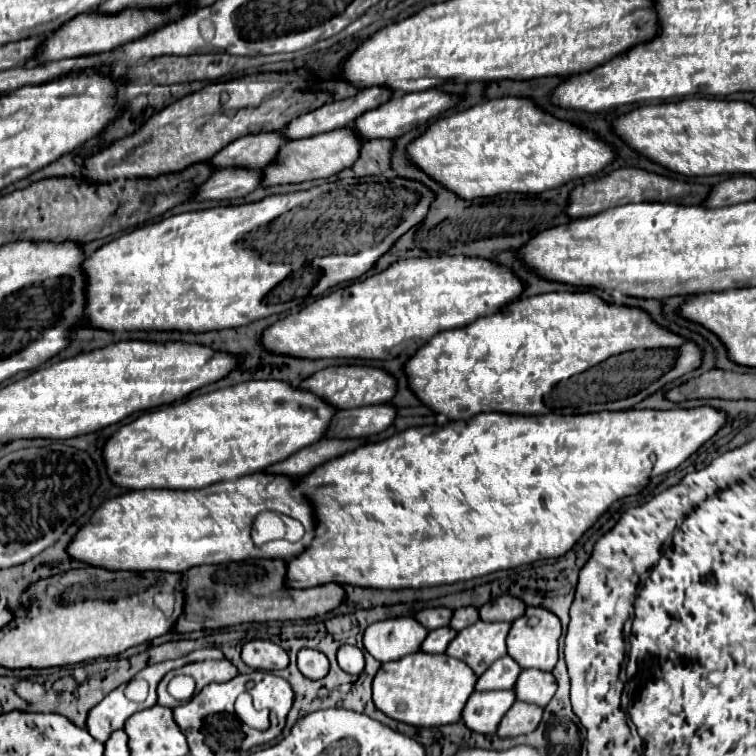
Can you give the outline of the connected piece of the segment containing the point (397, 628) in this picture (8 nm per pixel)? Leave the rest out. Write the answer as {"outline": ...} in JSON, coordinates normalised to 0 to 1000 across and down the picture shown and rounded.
{"outline":[[[520,816],[488,827],[480,840],[480,853],[499,874],[512,877],[554,861],[565,837],[546,816]]]}

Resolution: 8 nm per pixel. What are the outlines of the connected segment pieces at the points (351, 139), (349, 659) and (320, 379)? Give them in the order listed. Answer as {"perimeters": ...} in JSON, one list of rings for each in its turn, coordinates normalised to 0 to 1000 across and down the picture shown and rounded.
{"perimeters":[[[[464,168],[440,171],[433,176],[422,176],[403,184],[380,187],[374,197],[366,202],[364,213],[348,224],[348,245],[374,245],[374,242],[398,242],[406,237],[425,237],[448,229],[456,221],[464,221],[478,202],[478,192],[483,189],[480,181],[475,181]]],[[[454,853],[448,861],[446,861],[446,877],[454,888],[464,890],[464,893],[475,893],[483,882],[483,872],[480,872],[480,864],[478,858],[467,856],[467,853]]],[[[446,483],[446,485],[433,485],[433,488],[419,491],[409,501],[403,501],[398,512],[419,520],[422,525],[427,525],[433,533],[443,536],[446,541],[467,541],[467,538],[517,530],[525,520],[525,501],[517,493],[512,493],[509,488],[501,488],[501,485]]]]}

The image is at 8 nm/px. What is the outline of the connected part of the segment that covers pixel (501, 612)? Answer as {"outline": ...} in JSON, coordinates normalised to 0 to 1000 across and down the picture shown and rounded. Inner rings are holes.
{"outline":[[[663,787],[663,790],[655,790],[647,798],[642,798],[634,806],[634,813],[639,821],[673,821],[676,824],[684,816],[689,816],[694,811],[694,806],[697,803],[684,790]]]}

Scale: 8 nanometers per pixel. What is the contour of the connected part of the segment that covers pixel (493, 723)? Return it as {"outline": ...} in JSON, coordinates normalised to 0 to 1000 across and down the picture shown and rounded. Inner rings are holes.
{"outline":[[[628,914],[615,938],[612,938],[612,954],[623,967],[631,970],[655,970],[660,954],[665,946],[676,938],[681,930],[681,914]]]}

